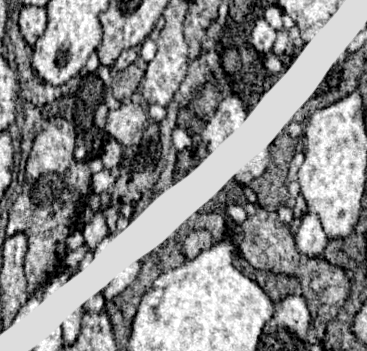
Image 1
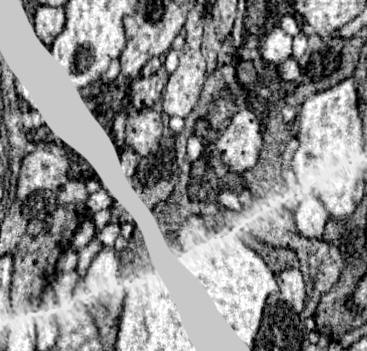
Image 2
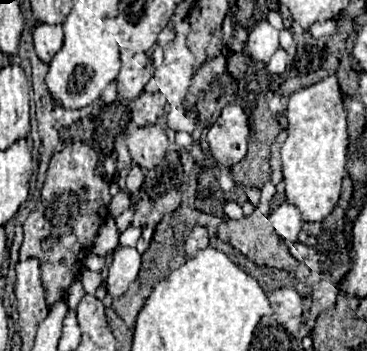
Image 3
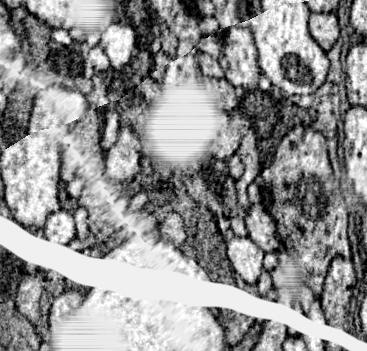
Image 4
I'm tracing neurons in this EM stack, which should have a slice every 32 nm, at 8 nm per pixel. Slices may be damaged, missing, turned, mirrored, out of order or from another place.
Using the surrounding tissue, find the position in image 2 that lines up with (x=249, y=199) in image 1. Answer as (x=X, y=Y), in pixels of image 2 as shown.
(x=244, y=188)

